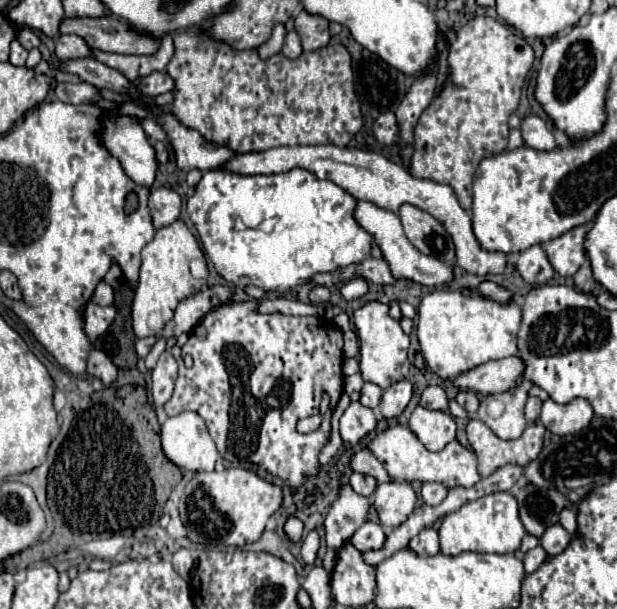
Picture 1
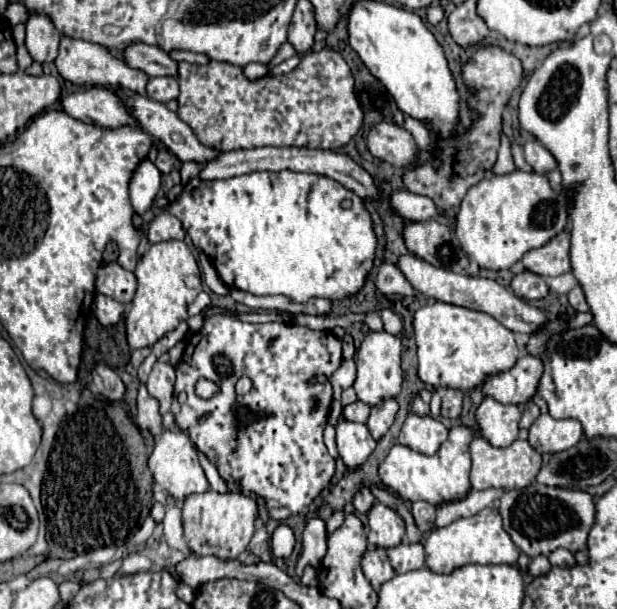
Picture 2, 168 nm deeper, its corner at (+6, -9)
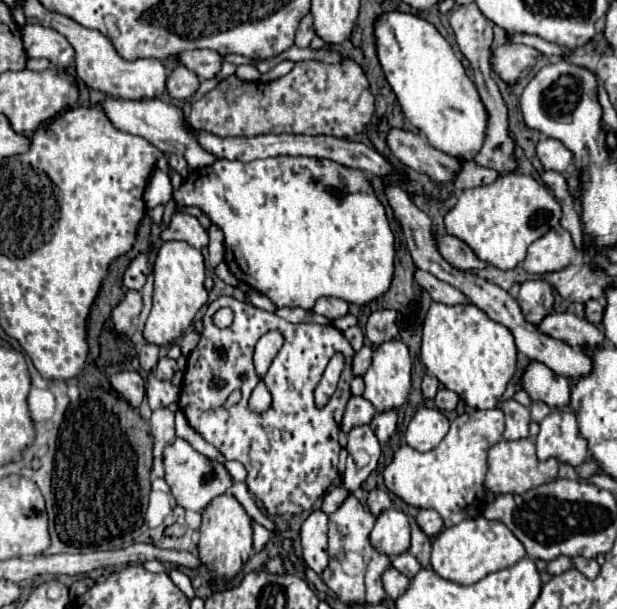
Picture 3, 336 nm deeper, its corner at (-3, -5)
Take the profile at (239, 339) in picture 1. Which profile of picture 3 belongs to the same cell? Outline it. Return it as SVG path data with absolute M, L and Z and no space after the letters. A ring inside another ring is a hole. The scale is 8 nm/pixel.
M219 296L209 304L203 316L201 340L187 358L179 406L193 430L197 430L209 444L219 448L227 460L237 460L245 466L245 482L249 490L263 502L271 516L295 516L313 508L313 504L339 476L337 462L341 446L337 442L337 434L345 404L351 398L349 384L353 380L353 354L355 352L343 332L331 324L289 324L275 312L259 310L231 296ZM225 306L233 310L235 320L229 328L219 328L213 324L213 314ZM269 330L279 330L285 336L285 344L269 366L269 372L259 378L253 368L253 348ZM337 352L345 356L345 368L333 398L319 410L313 402L313 390L319 384L329 360ZM215 376L223 378L227 386L211 388L209 380ZM259 380L265 382L273 398L271 408L265 412L253 412L247 406ZM233 390L241 390L243 396L235 406L223 410L221 406Z

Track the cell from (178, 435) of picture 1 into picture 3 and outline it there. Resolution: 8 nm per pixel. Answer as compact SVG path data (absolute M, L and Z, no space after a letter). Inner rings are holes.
M175 438L171 444L163 448L163 464L165 464L165 482L171 488L177 504L195 512L201 512L215 496L225 494L231 486L231 476L225 468L215 468L215 462L199 454L187 440Z

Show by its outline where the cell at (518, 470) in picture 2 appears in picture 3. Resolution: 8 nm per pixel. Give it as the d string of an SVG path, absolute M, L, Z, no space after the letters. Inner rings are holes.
M521 438L515 442L501 440L501 442L493 444L487 452L487 466L489 468L487 468L487 476L485 476L485 488L489 492L497 492L497 494L527 492L557 476L557 460L549 458L545 462L539 462L537 454L535 454L535 444L529 438Z

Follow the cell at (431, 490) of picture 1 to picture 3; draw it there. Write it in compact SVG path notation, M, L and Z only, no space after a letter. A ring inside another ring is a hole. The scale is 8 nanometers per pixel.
M421 508L417 514L417 524L427 536L437 536L443 530L443 520L433 508Z

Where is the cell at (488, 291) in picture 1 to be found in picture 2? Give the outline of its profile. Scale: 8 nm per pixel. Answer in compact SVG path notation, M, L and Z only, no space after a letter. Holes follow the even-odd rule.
M400 256L398 268L404 272L404 276L410 280L410 284L418 292L422 292L424 296L436 298L440 302L448 302L448 304L456 304L456 306L464 306L464 308L486 312L492 318L496 318L502 326L512 330L512 332L522 332L522 334L530 336L530 334L538 332L538 328L542 328L542 324L546 324L546 314L542 310L538 310L538 308L530 306L526 300L514 296L508 288L500 286L496 280L454 274L450 270L434 268L432 264L426 264L424 260L420 260L416 256Z

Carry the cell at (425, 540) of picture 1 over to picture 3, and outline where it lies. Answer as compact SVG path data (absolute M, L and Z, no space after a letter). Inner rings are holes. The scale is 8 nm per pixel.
M403 552L399 556L393 556L391 560L393 568L397 568L399 572L403 572L407 578L415 576L419 570L421 570L421 562L411 554L411 552Z

